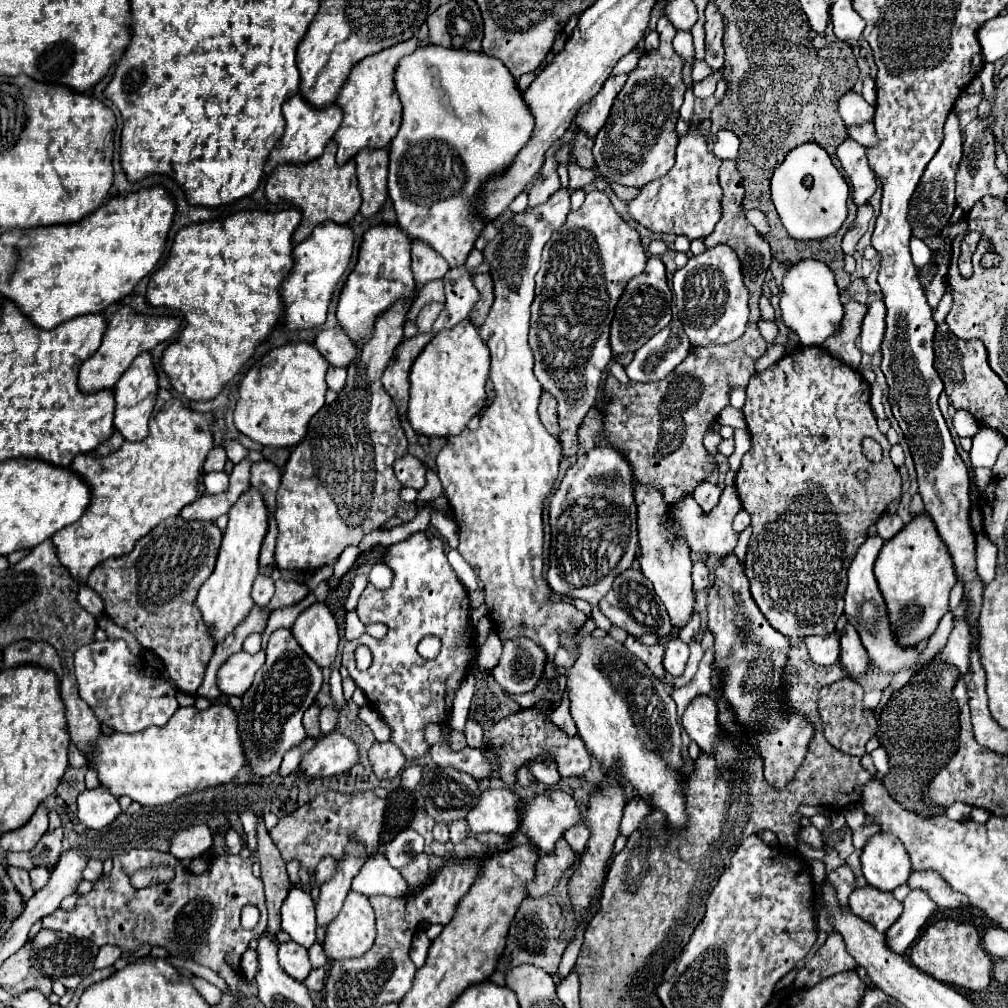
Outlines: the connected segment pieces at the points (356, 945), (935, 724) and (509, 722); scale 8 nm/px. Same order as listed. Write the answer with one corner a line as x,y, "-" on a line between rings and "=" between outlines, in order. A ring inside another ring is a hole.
351,890
341,912
325,928
323,950
329,960
363,956
375,942
375,912
367,896
=
935,662
921,670
913,682
891,694
889,702
879,714
877,738
889,756
889,774
885,776
885,788
903,808
917,812
923,818
943,814
941,806
927,806
921,802
923,786
943,768
955,754
959,740
959,708
951,694
959,670
953,664
-
913,684
913,688
911,688
-
913,690
913,696
911,696
=
545,706
543,708
525,708
525,710
519,710
499,722
493,722
493,726
483,736
481,750
499,756
495,770
507,786
513,786
517,782
517,770
521,766
535,762
543,754
549,754
553,758
561,776
583,776
583,772
589,770
589,762
591,762
591,756
589,756
583,740
577,734
567,736
563,730
555,728
547,720

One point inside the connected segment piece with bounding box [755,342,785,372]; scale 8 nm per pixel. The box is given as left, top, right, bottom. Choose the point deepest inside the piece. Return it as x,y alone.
776,351

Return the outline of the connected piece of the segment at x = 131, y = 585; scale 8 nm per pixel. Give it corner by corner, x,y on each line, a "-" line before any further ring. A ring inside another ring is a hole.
179,516
167,518
163,520
163,524
153,528
147,536
143,536
135,544
131,554
121,556
117,560
109,558
101,562
99,566
93,568
93,572
87,578
87,586
91,586
103,598
105,614
111,616
115,624
127,628
143,648
155,652
163,660
173,684
183,692
187,690
185,694
197,692
197,688
203,682
205,668
215,650
215,640
207,636
207,626
203,624
203,618
201,618
201,612
197,610
195,600
197,600
199,588
203,586
203,582
211,576
215,568
221,538
223,538
223,532
217,528
215,522
203,524
199,520
191,520
191,522
179,520

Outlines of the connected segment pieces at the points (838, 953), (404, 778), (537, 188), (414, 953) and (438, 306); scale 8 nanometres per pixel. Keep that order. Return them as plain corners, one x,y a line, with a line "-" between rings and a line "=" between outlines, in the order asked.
833,932
827,938
827,942
819,948
819,952
797,972
795,986
801,990
811,988
831,974
837,974
843,970
855,970
855,968
857,968
857,962
847,952
843,936
=
411,764
401,772
401,786
407,790
413,790
421,780
421,766
419,764
=
573,121
562,138
551,146
551,150
547,150
545,162
543,162
543,166
541,166
541,170
539,170
539,176
537,176
537,180
533,182
533,188
531,188
531,192
529,192
529,206
543,204
545,200
549,200
551,194
555,194
555,192
559,190
559,176
557,176
557,166
559,166
559,162
555,160
555,154
557,154
557,150
559,150
564,143
570,142
575,138
576,129
576,123
=
417,934
417,936
415,936
413,946
411,946
411,960
415,962
417,968
421,968
421,966
425,964
429,946
431,946
431,940
429,940
425,934
=
429,302
427,306
423,306
419,316
417,316
419,332
431,332
431,326
433,326
433,322
441,310
443,310
443,302

